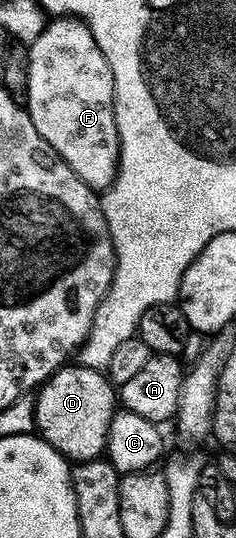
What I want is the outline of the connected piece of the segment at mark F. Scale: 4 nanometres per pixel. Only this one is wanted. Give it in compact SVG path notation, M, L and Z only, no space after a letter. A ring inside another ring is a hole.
M55 17L47 20L40 39L28 46L30 66L28 67L28 95L24 108L30 114L32 127L44 135L44 139L88 183L95 191L105 191L118 174L118 128L114 114L114 80L104 59L104 51L96 43L92 31L77 17Z

